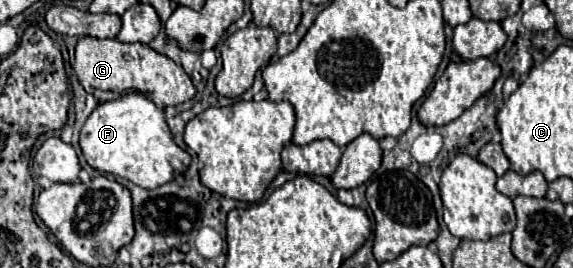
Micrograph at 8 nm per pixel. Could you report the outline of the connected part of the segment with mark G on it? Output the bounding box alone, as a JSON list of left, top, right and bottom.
[73,36,195,108]

